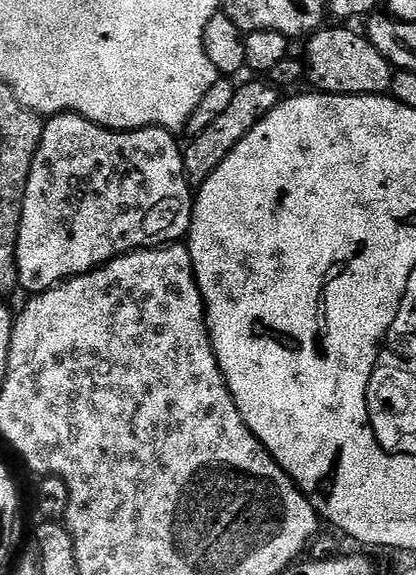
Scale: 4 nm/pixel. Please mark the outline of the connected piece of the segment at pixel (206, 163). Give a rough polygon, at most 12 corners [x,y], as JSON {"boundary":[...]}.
{"boundary":[[264,80],[240,83],[235,100],[184,143],[183,168],[201,187],[243,136],[277,107]]}

